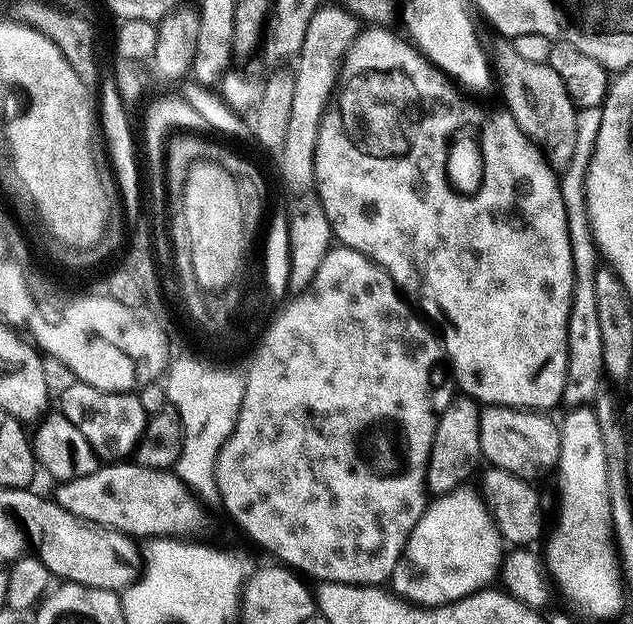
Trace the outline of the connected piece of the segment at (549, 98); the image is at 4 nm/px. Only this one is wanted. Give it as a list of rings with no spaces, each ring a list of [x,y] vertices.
[[[502,36],[494,39],[495,47],[489,50],[489,65],[493,71],[494,81],[499,81],[499,90],[503,93],[502,105],[517,120],[521,132],[529,136],[532,142],[543,151],[552,167],[562,168],[569,164],[569,156],[573,156],[573,140],[577,138],[577,107],[571,101],[569,92],[565,92],[565,84],[561,81],[561,76],[553,72],[549,63],[542,62],[536,64],[526,58],[522,58],[517,52],[514,41]]]

